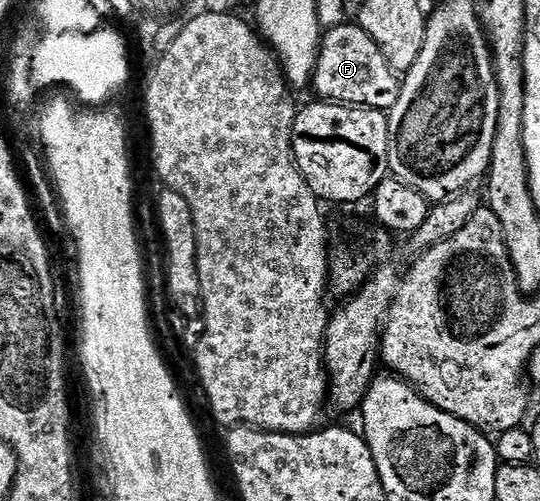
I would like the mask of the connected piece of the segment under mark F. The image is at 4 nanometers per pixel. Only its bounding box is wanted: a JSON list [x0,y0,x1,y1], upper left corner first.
[311,21,401,111]

